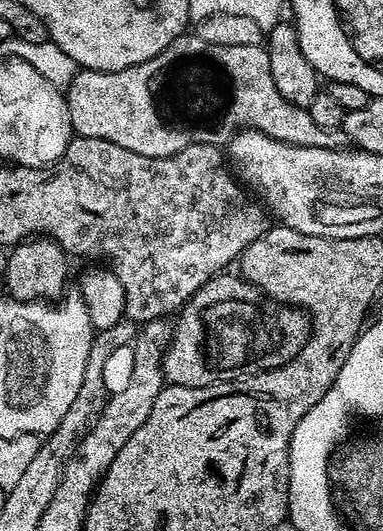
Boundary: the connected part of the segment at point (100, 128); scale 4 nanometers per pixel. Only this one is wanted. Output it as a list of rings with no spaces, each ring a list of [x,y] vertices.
[[[196,33],[180,35],[171,45],[167,45],[167,49],[163,49],[163,53],[151,57],[151,61],[143,61],[139,65],[128,67],[122,71],[78,70],[77,76],[73,78],[71,85],[64,92],[64,97],[70,113],[70,123],[77,135],[82,135],[83,137],[99,137],[103,141],[115,141],[115,145],[123,145],[123,149],[131,149],[131,153],[143,153],[143,157],[167,157],[168,155],[174,155],[175,153],[179,153],[182,147],[191,145],[192,143],[216,144],[218,141],[221,141],[217,139],[229,141],[236,133],[246,129],[261,131],[263,134],[278,139],[280,142],[287,142],[293,146],[319,146],[341,149],[347,143],[345,134],[341,129],[328,131],[319,125],[315,125],[315,121],[311,121],[311,113],[308,109],[297,107],[280,95],[279,89],[275,87],[274,78],[271,75],[268,53],[264,46],[207,45],[207,41],[203,41]]]

